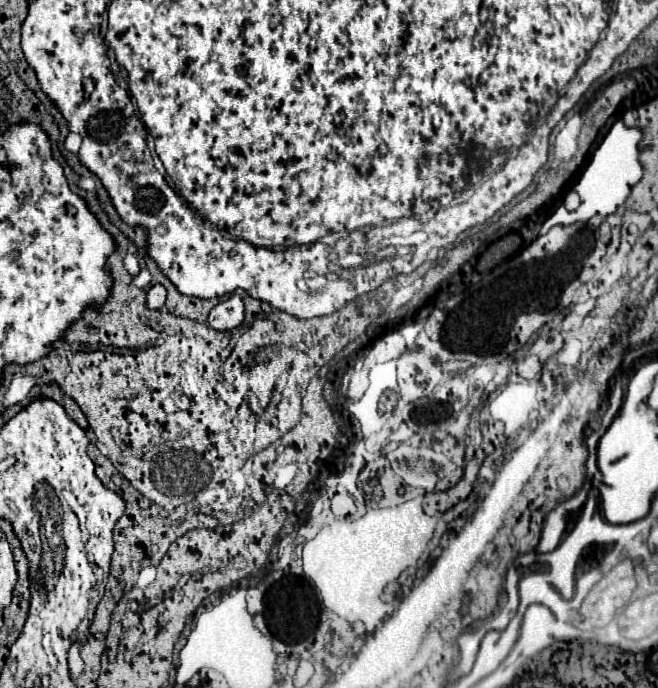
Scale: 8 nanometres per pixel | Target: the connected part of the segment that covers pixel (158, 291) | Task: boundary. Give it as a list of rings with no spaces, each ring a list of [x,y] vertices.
[[[155,284],[147,290],[147,306],[149,308],[159,310],[165,304],[165,298],[167,298],[167,290],[163,284]]]

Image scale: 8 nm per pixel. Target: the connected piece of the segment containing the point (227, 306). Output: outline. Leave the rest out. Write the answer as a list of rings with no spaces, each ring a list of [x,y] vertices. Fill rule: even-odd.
[[[231,296],[225,302],[219,302],[209,313],[207,324],[215,330],[231,330],[243,322],[245,306],[241,296]]]

